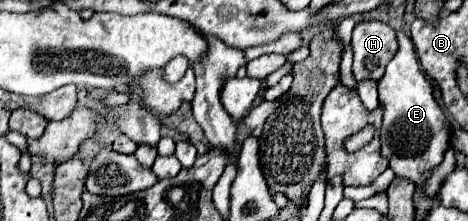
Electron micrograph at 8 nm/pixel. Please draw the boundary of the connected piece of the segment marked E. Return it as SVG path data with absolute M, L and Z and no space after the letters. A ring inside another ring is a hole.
M397 31L397 43L399 49L389 61L385 75L379 79L379 103L385 107L381 153L389 159L389 165L397 177L421 183L427 173L441 163L443 153L449 147L449 131L445 131L447 119L433 99L433 85L421 71L413 41L403 31Z

